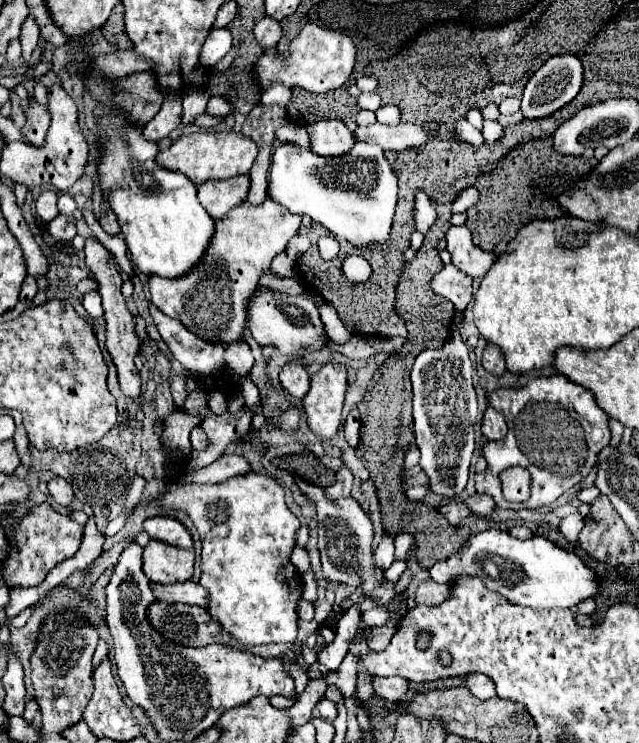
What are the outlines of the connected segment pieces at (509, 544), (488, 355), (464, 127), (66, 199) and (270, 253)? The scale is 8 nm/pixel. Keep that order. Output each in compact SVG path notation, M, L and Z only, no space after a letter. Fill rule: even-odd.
M487 529L469 537L457 553L453 553L445 563L435 563L429 573L435 583L445 585L451 585L461 575L479 577L487 589L503 595L509 603L531 609L573 607L581 599L593 597L599 591L595 573L585 567L575 553L567 553L539 535L519 541L499 529Z
M487 345L483 351L483 357L481 357L481 365L485 367L485 371L489 371L493 375L503 375L505 373L505 359L503 359L499 347Z
M461 119L461 121L457 123L457 131L455 131L455 133L459 135L461 141L467 141L467 143L471 143L471 145L475 145L475 147L485 145L483 133L481 133L479 129L475 129L475 127L473 127L469 121L465 121L465 119Z
M63 193L58 198L57 207L59 213L71 215L75 211L75 201L68 193Z
M269 197L261 205L243 201L229 211L225 219L217 221L213 247L209 247L209 255L201 259L197 271L189 271L185 279L161 279L157 275L149 279L151 301L167 317L179 319L197 337L209 343L223 343L227 367L235 373L247 375L253 367L253 353L243 337L249 317L249 299L273 257L287 249L289 239L297 235L299 227L301 215L289 213L289 209Z

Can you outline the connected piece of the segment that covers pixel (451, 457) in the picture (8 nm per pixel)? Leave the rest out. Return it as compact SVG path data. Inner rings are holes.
M457 331L441 349L425 349L411 369L413 383L413 429L421 451L421 469L429 477L431 493L441 497L459 495L469 479L475 449L473 423L477 421L477 399L473 389L469 351Z

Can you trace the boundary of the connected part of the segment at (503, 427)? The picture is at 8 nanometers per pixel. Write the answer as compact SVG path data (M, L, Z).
M487 407L483 423L481 423L481 431L489 441L497 441L497 439L503 439L507 435L507 423L505 423L501 413Z

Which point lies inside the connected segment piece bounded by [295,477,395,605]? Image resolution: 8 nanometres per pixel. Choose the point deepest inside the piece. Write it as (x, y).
(345, 532)

